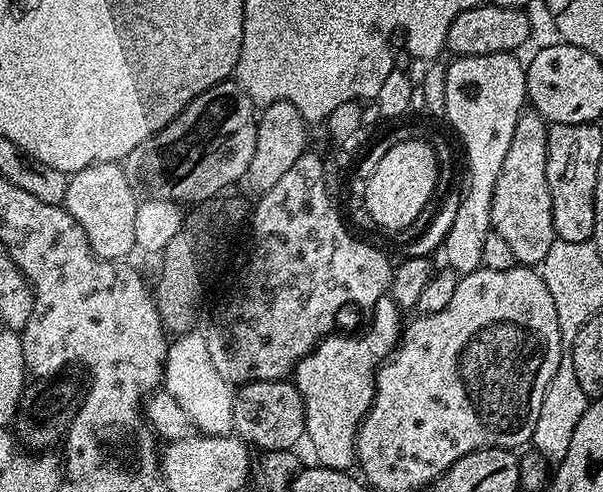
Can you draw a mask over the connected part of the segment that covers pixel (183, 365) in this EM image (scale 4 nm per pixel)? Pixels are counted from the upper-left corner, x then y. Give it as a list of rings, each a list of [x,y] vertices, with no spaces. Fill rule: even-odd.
[[[192,331],[176,336],[168,344],[162,384],[165,392],[181,403],[185,415],[189,415],[192,426],[200,434],[227,435],[232,432],[231,408],[236,390],[225,379],[221,379],[221,375],[217,375],[217,367],[213,367],[213,359],[209,359],[207,338],[202,332]]]

